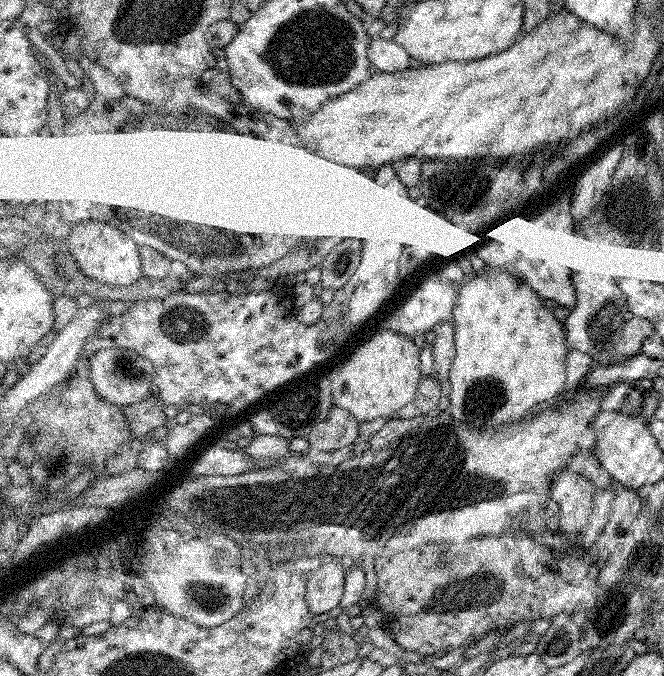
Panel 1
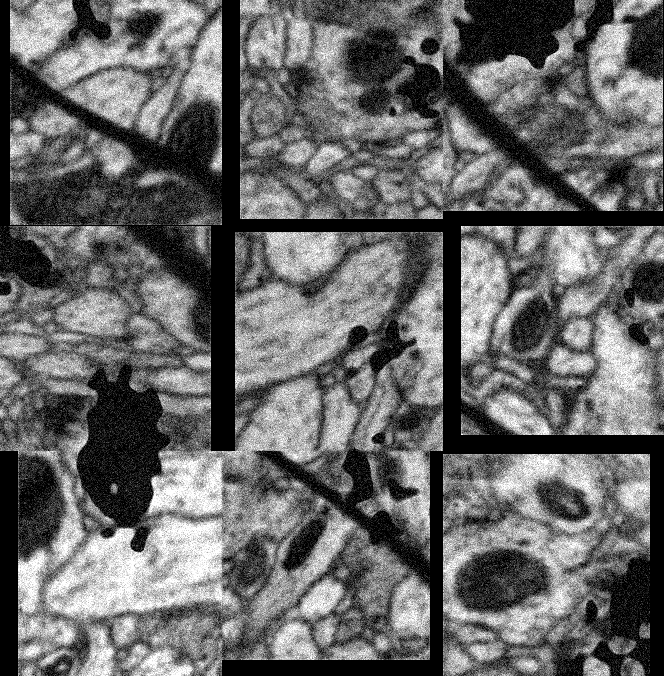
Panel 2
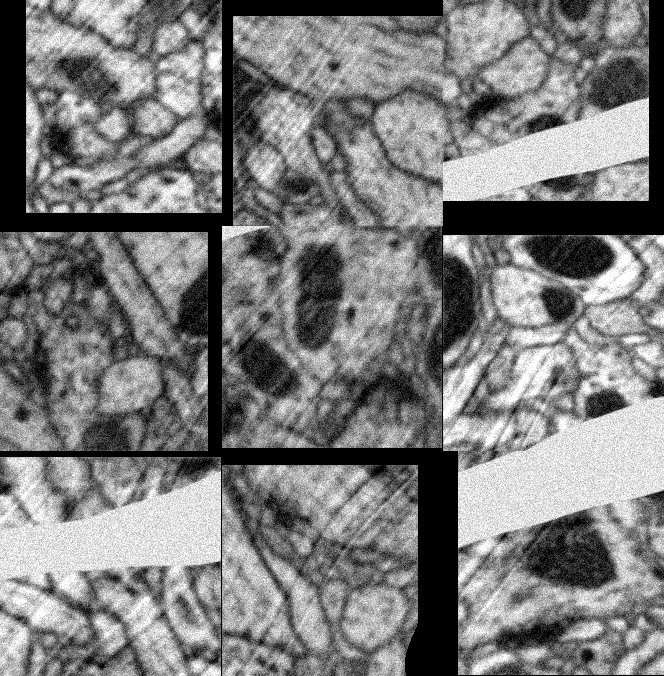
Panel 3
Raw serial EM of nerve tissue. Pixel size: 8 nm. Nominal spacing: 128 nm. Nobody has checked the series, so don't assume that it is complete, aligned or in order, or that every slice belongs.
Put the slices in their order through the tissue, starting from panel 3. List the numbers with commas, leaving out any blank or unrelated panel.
3, 2, 1

